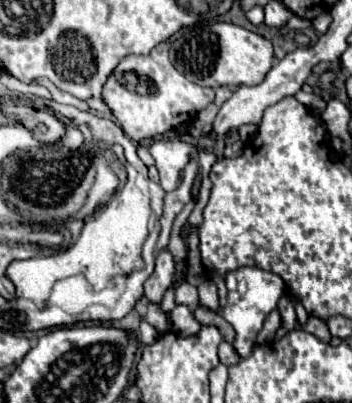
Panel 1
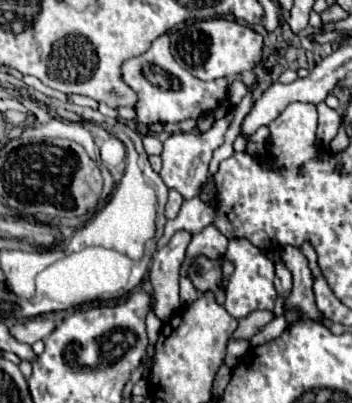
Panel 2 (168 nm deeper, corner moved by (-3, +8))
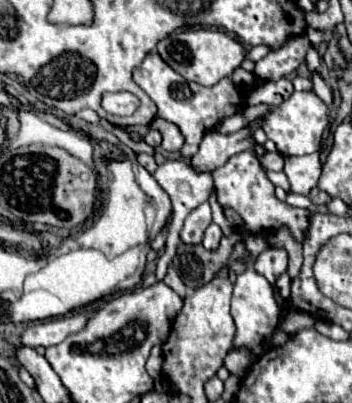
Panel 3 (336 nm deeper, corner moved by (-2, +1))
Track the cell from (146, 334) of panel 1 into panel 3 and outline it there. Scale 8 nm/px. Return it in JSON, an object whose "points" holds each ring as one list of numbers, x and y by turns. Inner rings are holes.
{"points":[[201,203,195,211,189,213,189,217,185,219,185,225,181,229,181,241,183,243,199,243,203,239,205,229,211,223,211,207,209,203]]}

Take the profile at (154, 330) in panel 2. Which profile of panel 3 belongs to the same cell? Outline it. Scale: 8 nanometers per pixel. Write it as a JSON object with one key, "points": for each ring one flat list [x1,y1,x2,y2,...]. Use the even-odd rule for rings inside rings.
{"points":[[165,161,163,165,157,167,157,171,153,173,153,177,157,179,157,183,167,191,167,195,171,197,171,203,173,203,173,215,171,215,171,223,169,223,169,235,167,235,167,245,165,245,165,253,159,257,157,261,157,279,161,281,165,277,165,271,175,255,175,249,179,245,179,233,181,233,181,227,183,227,183,221,185,217,195,209,199,207,203,201,209,199,211,191,213,191,213,179,211,179,211,173,197,173,193,171,193,167,187,163,187,161]]}

